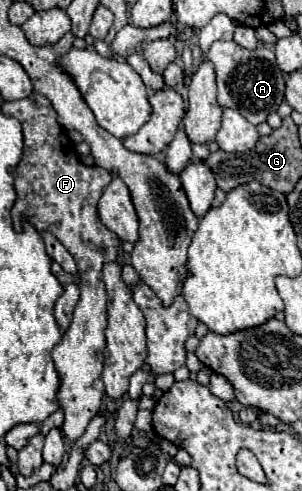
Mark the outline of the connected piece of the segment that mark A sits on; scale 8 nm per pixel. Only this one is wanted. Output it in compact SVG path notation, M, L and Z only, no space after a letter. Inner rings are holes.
M216 41L212 43L206 59L214 63L216 81L218 81L218 103L220 107L236 109L252 125L260 125L268 119L270 113L278 109L284 101L284 75L276 65L274 51L270 47L256 47L254 51L236 45L234 41ZM254 55L254 67L252 67Z

